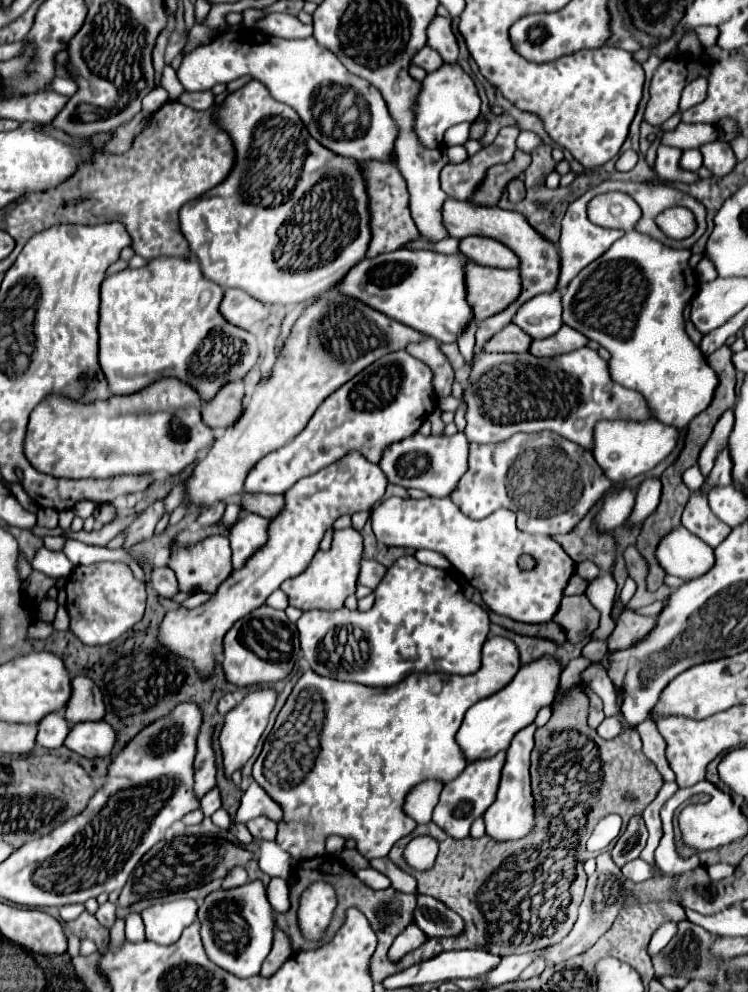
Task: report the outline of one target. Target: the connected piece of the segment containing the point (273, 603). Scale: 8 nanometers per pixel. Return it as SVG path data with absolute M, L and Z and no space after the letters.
M277 590L275 594L271 594L267 600L265 600L265 606L271 606L271 608L275 608L275 610L285 610L289 604L287 604L287 596L281 592L281 590Z

